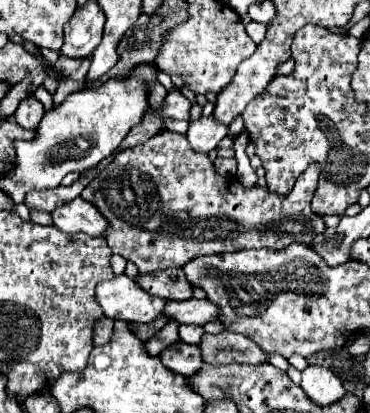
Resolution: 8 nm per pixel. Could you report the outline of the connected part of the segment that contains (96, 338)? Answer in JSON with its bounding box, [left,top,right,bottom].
[93,316,113,346]

